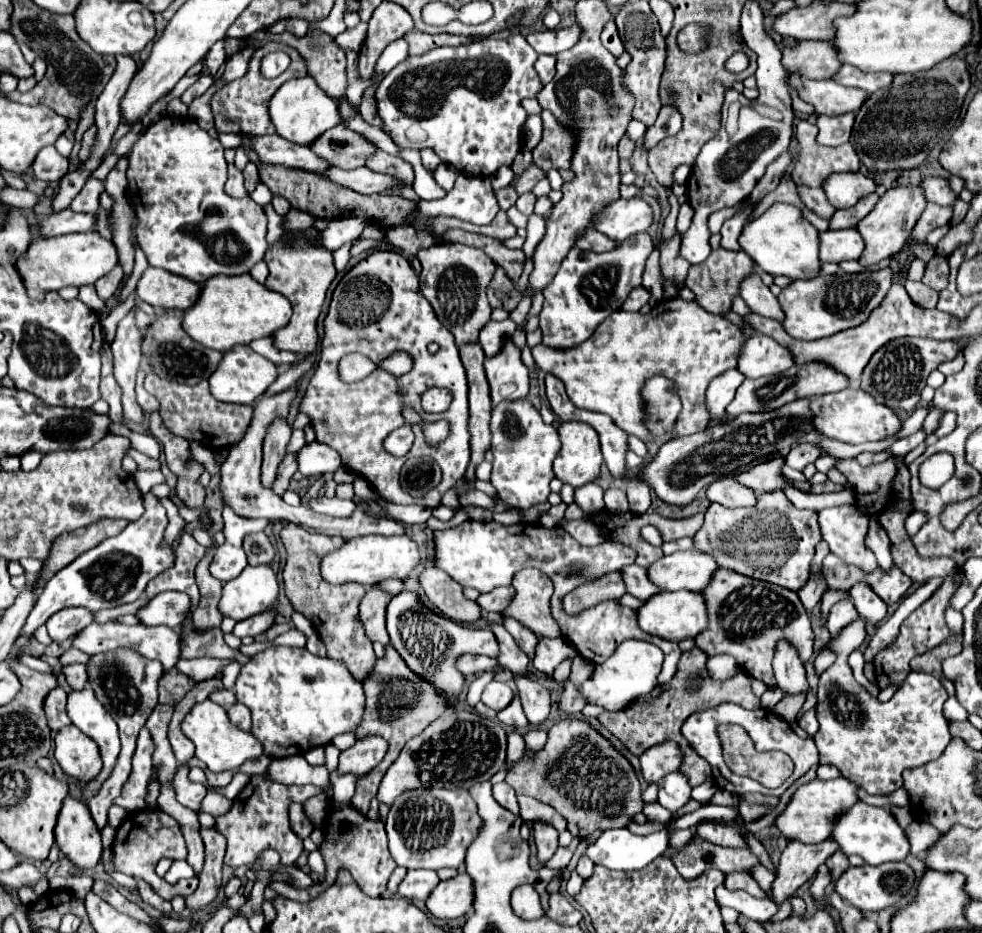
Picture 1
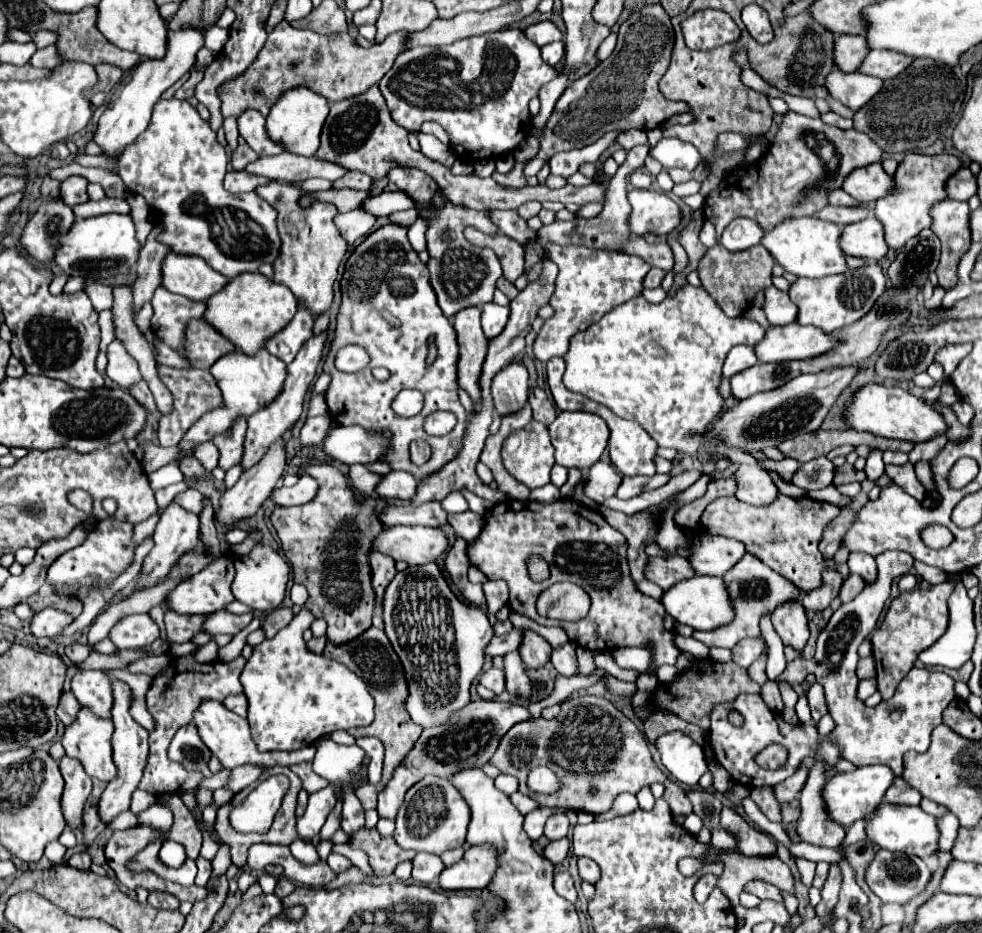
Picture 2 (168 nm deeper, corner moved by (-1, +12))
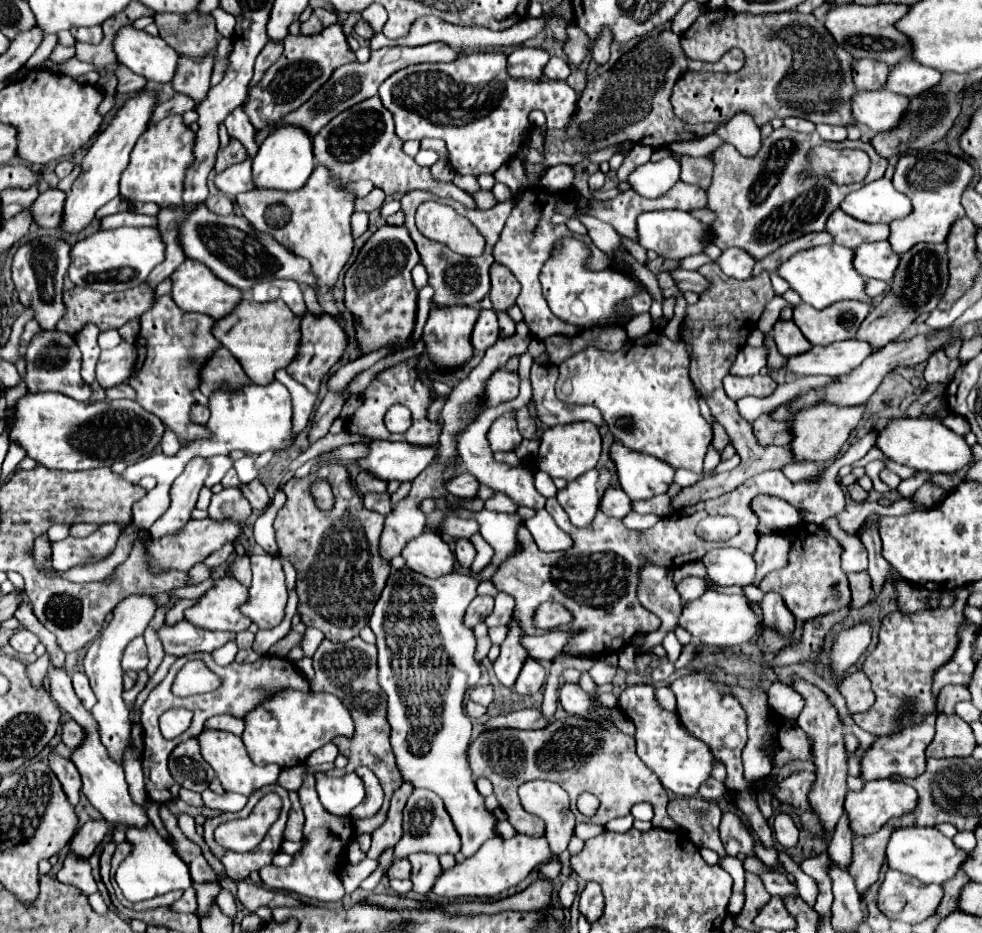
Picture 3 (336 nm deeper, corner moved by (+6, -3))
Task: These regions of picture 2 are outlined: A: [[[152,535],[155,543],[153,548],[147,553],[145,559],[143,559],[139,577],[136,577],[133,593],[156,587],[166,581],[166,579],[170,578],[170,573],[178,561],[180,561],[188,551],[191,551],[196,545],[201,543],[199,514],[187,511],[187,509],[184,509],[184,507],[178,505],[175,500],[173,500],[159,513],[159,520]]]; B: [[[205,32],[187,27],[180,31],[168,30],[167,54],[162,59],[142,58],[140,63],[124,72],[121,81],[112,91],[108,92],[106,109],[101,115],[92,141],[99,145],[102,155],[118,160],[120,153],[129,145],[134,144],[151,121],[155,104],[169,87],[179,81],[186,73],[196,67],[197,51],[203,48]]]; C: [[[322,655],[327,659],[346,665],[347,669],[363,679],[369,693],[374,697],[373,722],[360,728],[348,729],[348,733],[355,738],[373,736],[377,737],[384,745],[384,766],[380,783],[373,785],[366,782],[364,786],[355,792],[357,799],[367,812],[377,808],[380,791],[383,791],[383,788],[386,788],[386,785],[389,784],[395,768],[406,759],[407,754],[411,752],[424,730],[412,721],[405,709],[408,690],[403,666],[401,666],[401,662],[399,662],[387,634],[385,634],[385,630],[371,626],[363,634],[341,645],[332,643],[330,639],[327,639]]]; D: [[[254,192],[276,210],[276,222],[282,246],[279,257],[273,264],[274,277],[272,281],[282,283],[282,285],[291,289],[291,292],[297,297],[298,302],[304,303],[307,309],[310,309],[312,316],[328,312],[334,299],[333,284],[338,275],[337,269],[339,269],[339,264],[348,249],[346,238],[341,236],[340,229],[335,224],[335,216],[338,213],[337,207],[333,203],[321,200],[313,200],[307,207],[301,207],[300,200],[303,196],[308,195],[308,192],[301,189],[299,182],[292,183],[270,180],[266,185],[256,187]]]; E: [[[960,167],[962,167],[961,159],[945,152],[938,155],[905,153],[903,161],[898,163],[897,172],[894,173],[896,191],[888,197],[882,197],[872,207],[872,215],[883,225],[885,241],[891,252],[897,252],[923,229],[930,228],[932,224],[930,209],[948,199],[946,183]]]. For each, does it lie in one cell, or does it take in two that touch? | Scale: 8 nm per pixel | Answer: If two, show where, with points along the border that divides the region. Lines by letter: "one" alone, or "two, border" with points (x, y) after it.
A: one
B: one
C: one
D: one
E: one

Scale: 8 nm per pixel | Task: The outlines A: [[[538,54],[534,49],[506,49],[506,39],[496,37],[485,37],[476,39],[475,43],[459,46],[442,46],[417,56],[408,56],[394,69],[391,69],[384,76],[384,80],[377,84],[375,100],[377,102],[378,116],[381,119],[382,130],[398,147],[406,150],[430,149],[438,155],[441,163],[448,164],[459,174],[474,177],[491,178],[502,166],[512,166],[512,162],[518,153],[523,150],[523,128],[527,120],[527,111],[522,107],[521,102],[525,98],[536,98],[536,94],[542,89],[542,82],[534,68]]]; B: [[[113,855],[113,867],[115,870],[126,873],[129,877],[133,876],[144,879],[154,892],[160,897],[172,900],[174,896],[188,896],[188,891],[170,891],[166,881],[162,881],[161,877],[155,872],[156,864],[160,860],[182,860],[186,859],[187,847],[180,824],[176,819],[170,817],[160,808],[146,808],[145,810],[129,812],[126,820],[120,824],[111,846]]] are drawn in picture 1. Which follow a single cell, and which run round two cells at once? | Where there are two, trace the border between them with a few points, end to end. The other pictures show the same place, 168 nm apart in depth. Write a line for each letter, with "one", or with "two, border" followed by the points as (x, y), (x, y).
A: one
B: one

